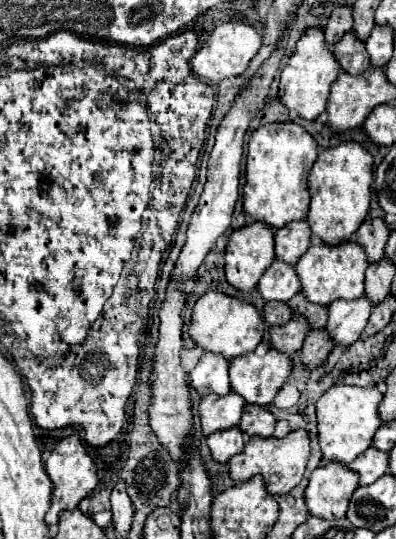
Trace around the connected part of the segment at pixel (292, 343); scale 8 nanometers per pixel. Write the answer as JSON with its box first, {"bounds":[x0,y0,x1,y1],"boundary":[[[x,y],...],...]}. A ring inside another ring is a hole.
{"bounds":[269,320,307,354],"boundary":[[[289,320],[285,326],[269,330],[269,346],[283,354],[299,352],[303,346],[303,336],[307,332],[307,320]]]}

